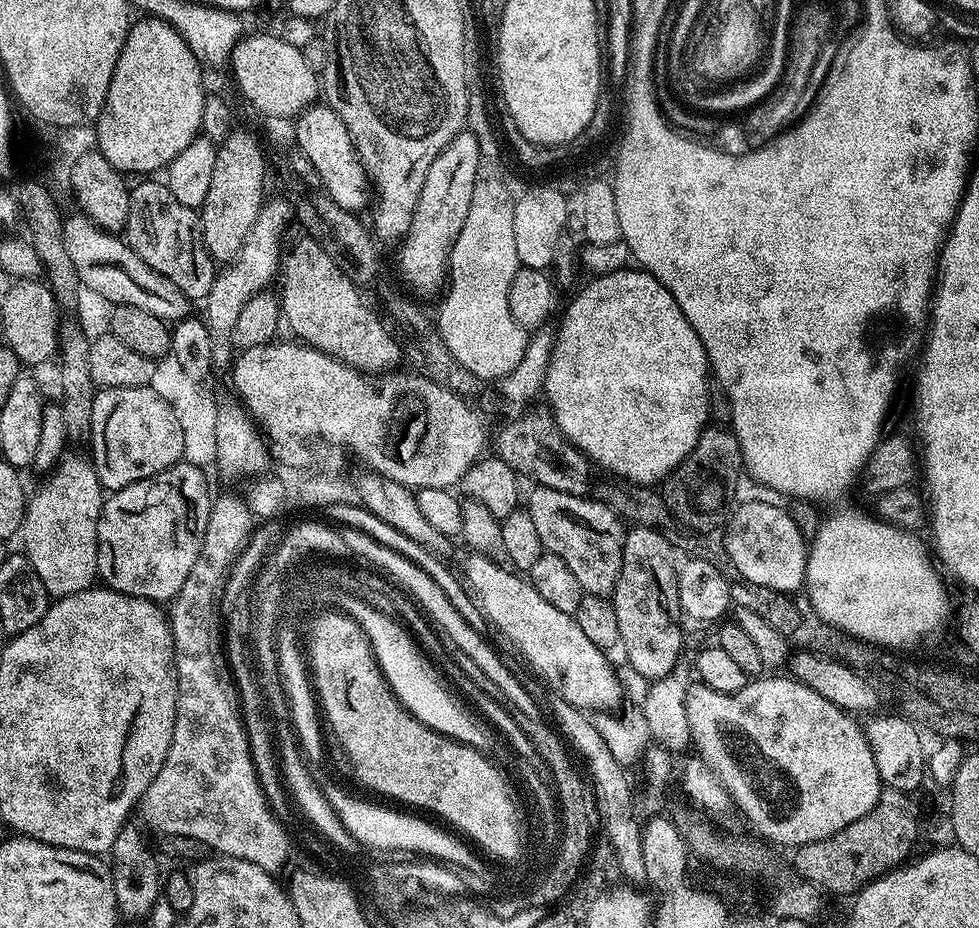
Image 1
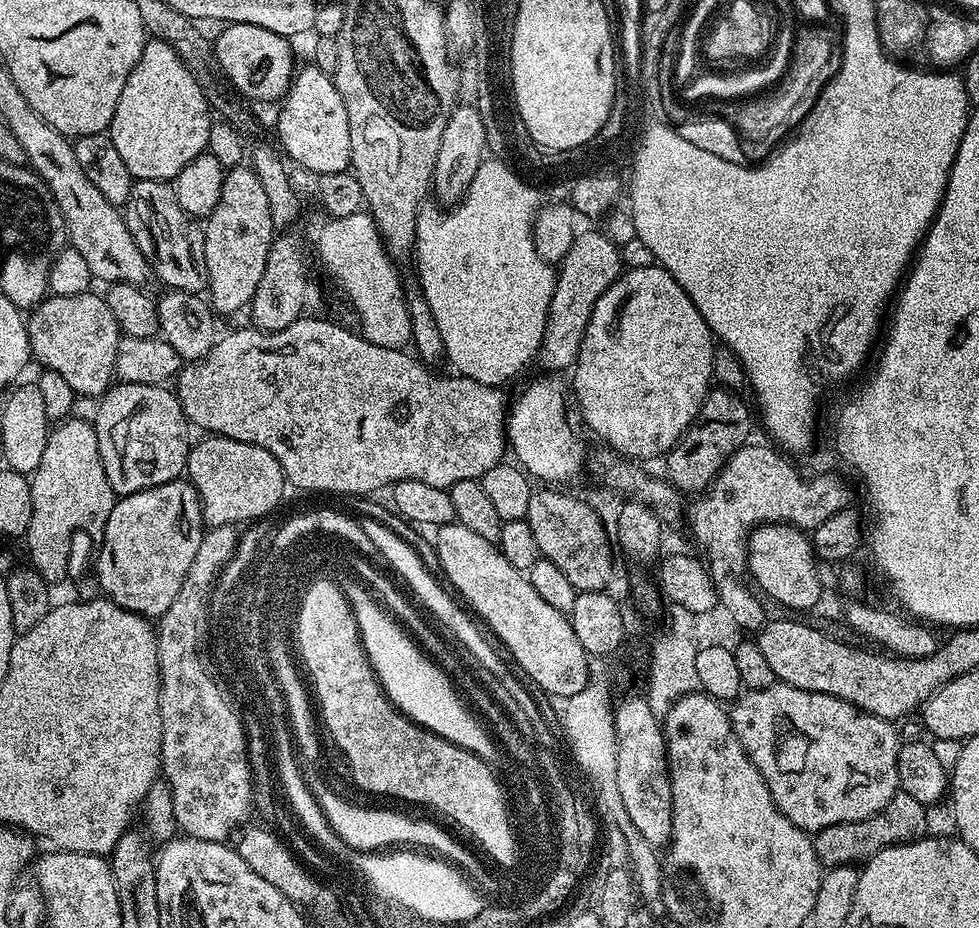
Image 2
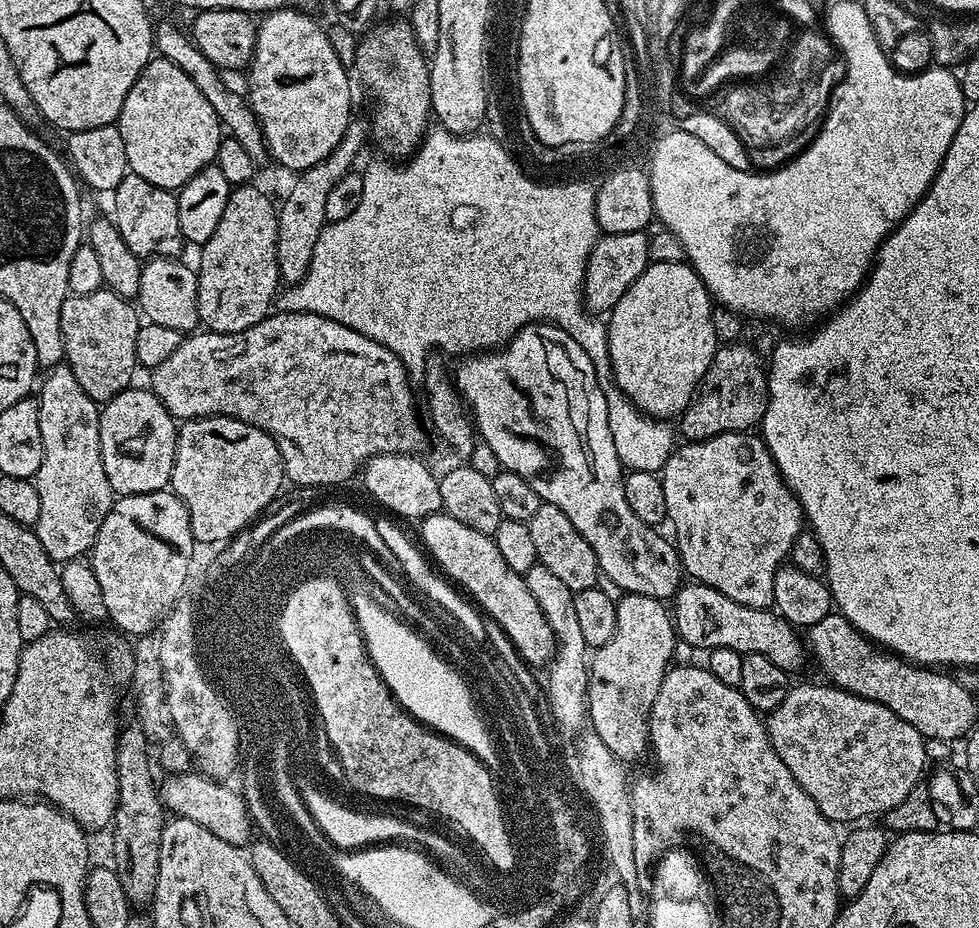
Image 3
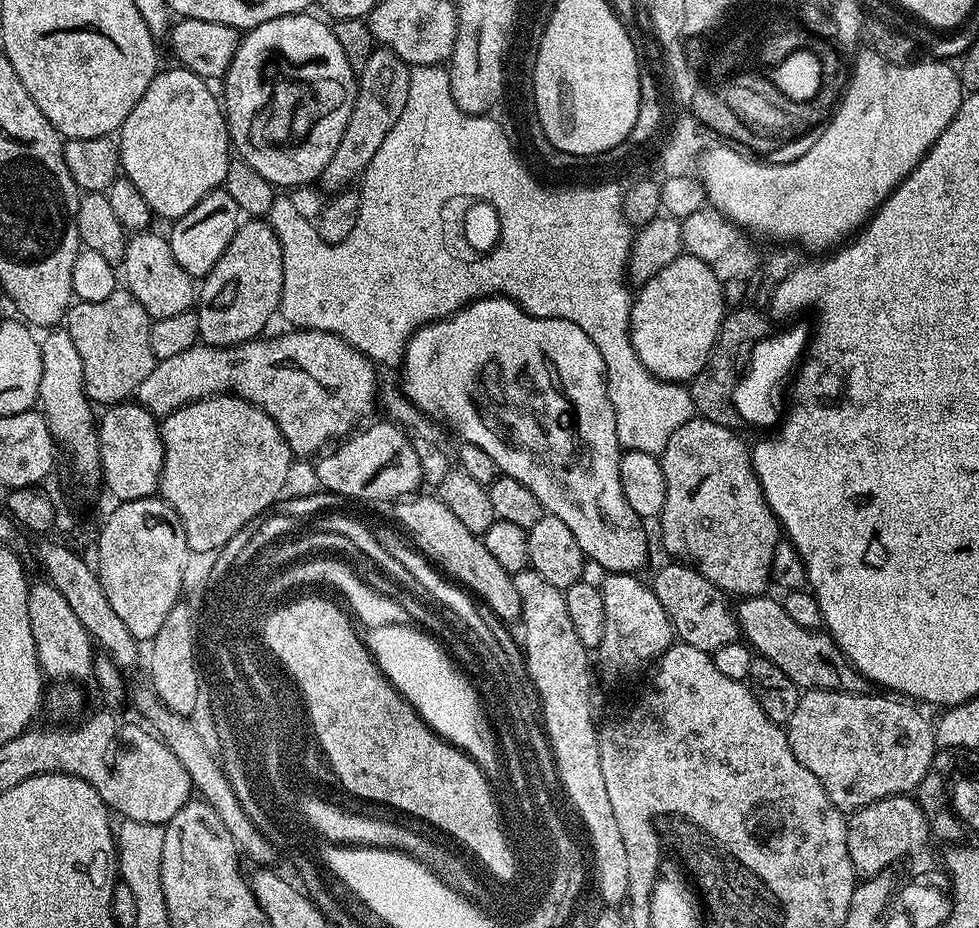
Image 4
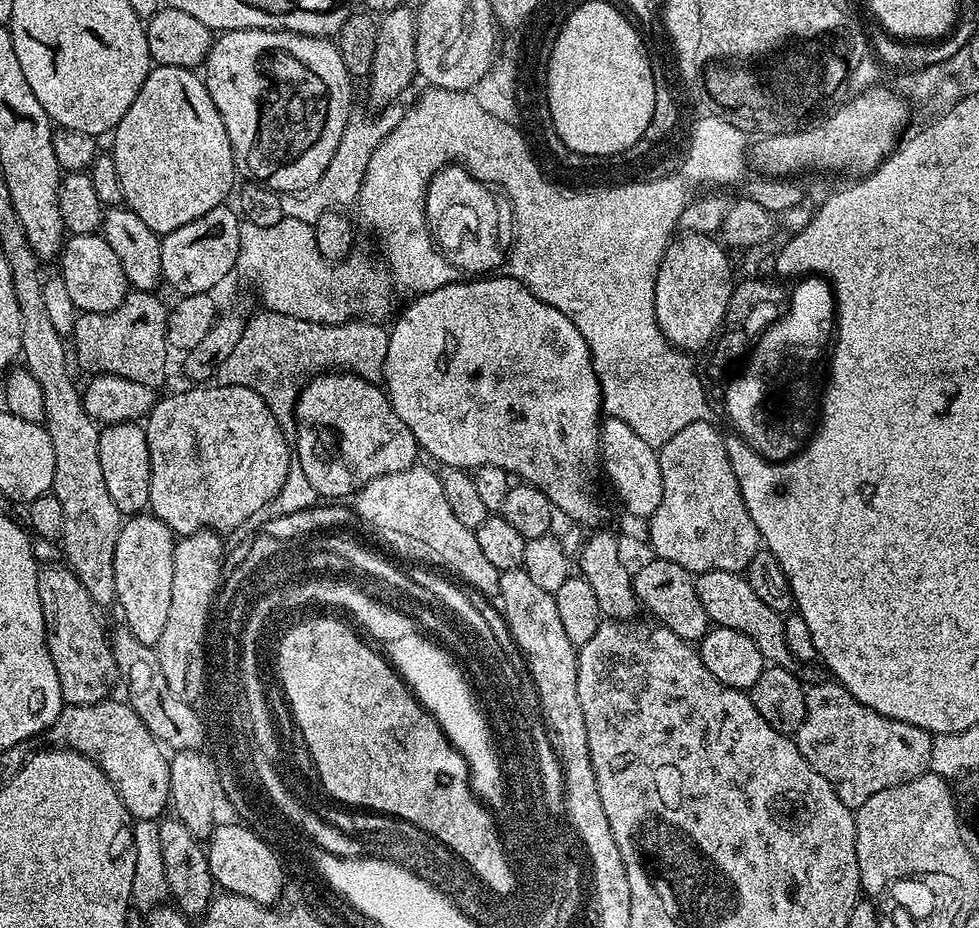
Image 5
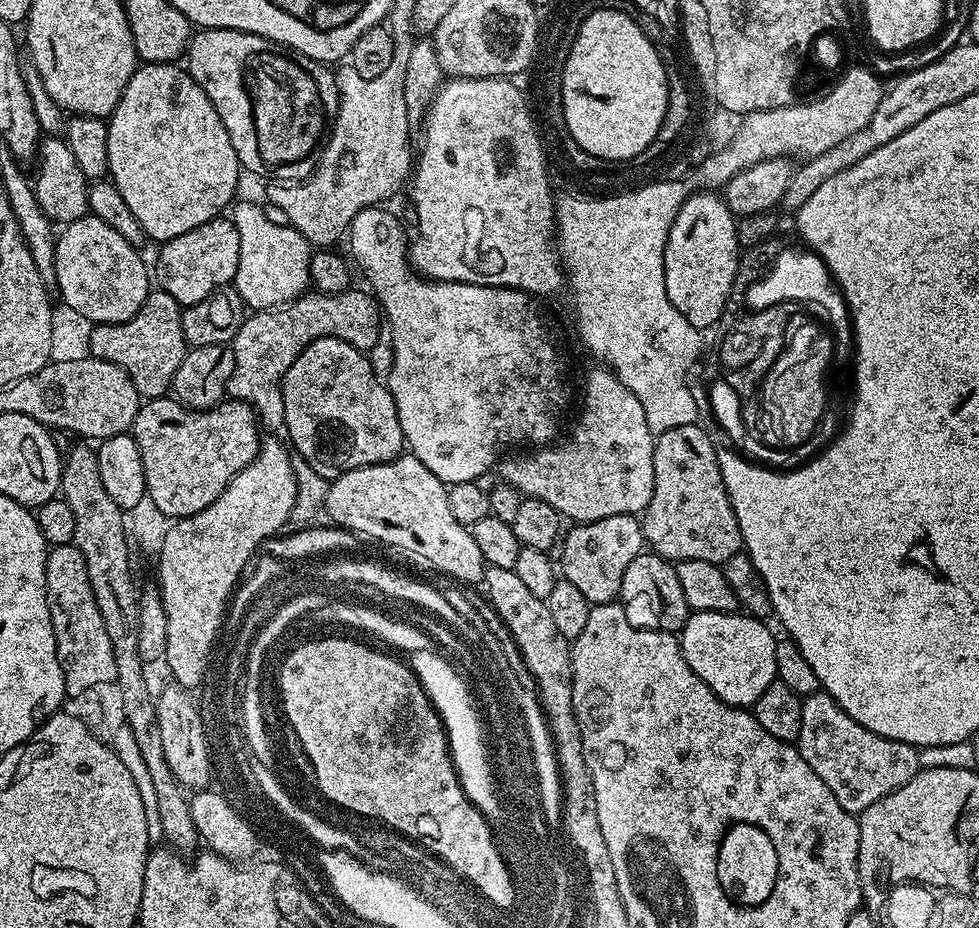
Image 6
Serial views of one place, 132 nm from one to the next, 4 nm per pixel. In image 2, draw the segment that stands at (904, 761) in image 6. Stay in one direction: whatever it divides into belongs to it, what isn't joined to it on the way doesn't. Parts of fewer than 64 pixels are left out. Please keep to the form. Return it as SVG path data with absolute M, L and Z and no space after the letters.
M777 682L770 685L766 690L758 690L757 692L745 691L731 705L730 715L734 734L740 740L740 745L746 750L750 762L754 762L754 766L762 774L762 778L778 806L778 810L782 814L786 814L786 818L790 818L790 822L794 822L794 826L798 826L803 832L815 834L824 827L835 826L839 823L858 822L862 819L868 819L872 815L878 815L891 802L899 789L898 754L900 753L902 737L896 733L897 725L891 720L883 720L874 714L864 712L850 702L842 702L842 698L834 698L830 694L818 694L810 690L798 690L789 684Z

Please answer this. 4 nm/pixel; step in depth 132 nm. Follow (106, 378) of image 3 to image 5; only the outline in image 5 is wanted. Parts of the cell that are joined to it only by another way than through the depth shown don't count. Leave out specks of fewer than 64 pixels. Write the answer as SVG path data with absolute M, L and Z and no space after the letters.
M132 290L114 310L80 312L70 337L75 363L77 360L88 374L130 378L130 382L160 386L168 368L170 349L166 338L169 305L158 297L156 292Z

